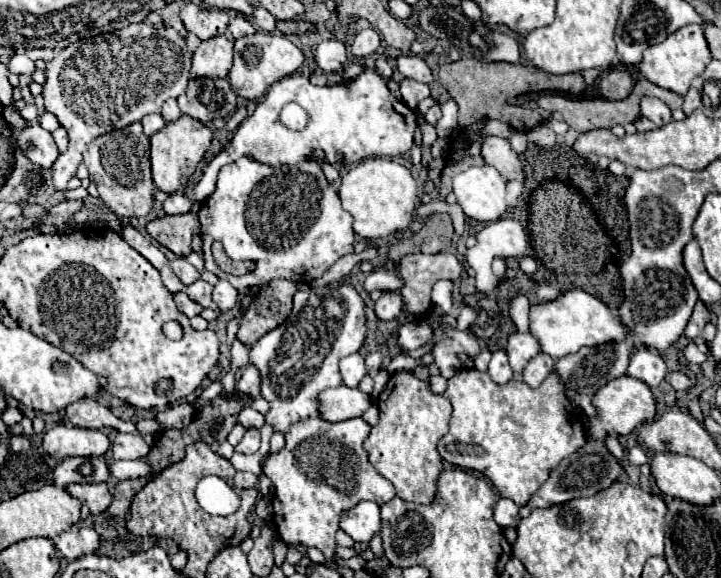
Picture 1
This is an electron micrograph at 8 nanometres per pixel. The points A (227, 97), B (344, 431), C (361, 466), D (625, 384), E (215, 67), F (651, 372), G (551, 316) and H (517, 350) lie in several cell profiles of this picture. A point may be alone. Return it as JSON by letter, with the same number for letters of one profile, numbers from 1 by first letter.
{"A":1,"B":2,"C":2,"D":3,"E":4,"F":5,"G":6,"H":7}

